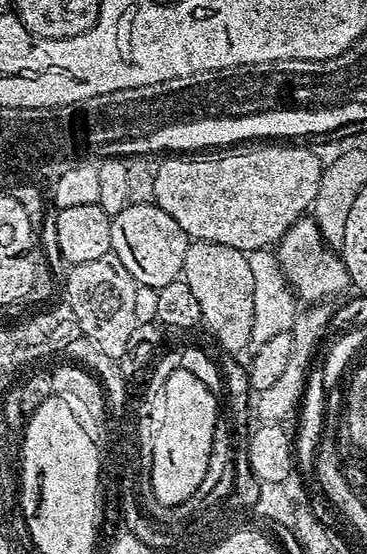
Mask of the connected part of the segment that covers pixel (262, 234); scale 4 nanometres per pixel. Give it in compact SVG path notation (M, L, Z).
M267 141L262 145L248 146L248 151L241 151L245 149L236 150L236 155L223 155L227 153L207 153L202 156L204 159L197 159L201 157L164 158L157 169L157 177L153 190L154 202L161 209L165 209L165 213L169 213L169 217L173 217L173 221L177 221L177 225L181 225L183 232L192 240L204 239L205 241L213 241L214 243L220 243L221 245L229 245L233 249L237 249L244 253L262 251L270 248L272 245L278 244L285 232L287 232L298 219L304 218L305 212L312 206L314 198L317 197L318 183L321 181L324 166L310 146L308 146L308 148L285 146L289 145L284 145L279 141Z

